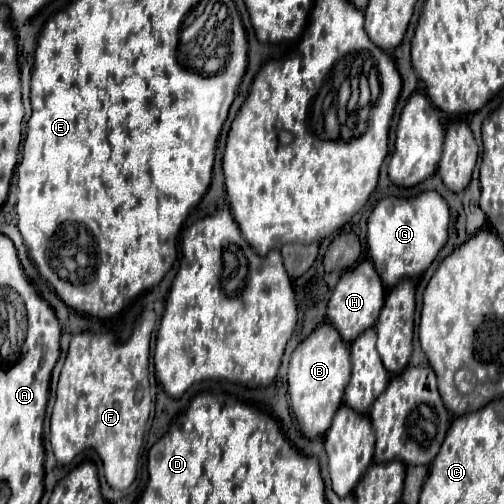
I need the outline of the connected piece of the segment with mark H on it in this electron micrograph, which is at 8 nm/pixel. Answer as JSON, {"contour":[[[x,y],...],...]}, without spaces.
{"contour":[[[372,260],[360,262],[356,268],[346,270],[328,302],[328,320],[340,332],[344,342],[352,342],[360,332],[372,328],[378,320],[380,308],[384,304],[384,284],[380,276],[376,276],[376,268],[372,268]]]}

